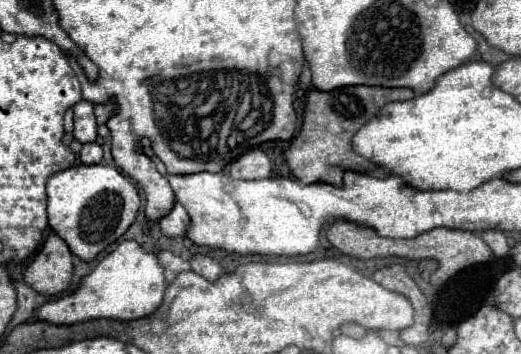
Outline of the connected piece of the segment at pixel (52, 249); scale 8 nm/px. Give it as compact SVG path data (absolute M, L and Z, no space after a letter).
M51 233L43 249L35 255L23 273L23 281L41 295L57 295L65 291L73 275L73 255L67 243Z

